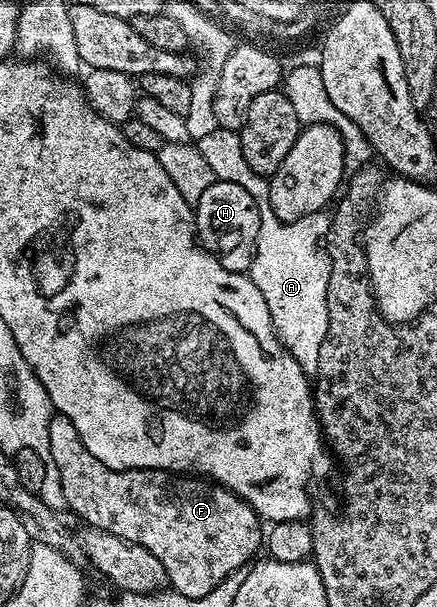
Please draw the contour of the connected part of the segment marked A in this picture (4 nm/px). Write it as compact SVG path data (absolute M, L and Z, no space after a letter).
M218 128L212 133L208 133L203 139L195 142L197 150L203 152L203 160L207 160L207 165L211 168L214 179L218 182L230 182L239 184L251 192L255 204L259 208L259 236L257 237L257 247L251 268L247 271L247 276L255 284L257 293L263 296L265 310L271 312L273 327L277 333L276 341L299 360L303 372L310 376L316 375L319 368L319 348L323 344L323 336L327 336L327 276L331 276L331 260L327 256L325 241L329 231L328 213L308 214L294 222L281 222L279 216L271 208L269 199L269 183L266 175L251 172L251 167L247 160L243 160L243 144L241 136L235 130L223 130Z

